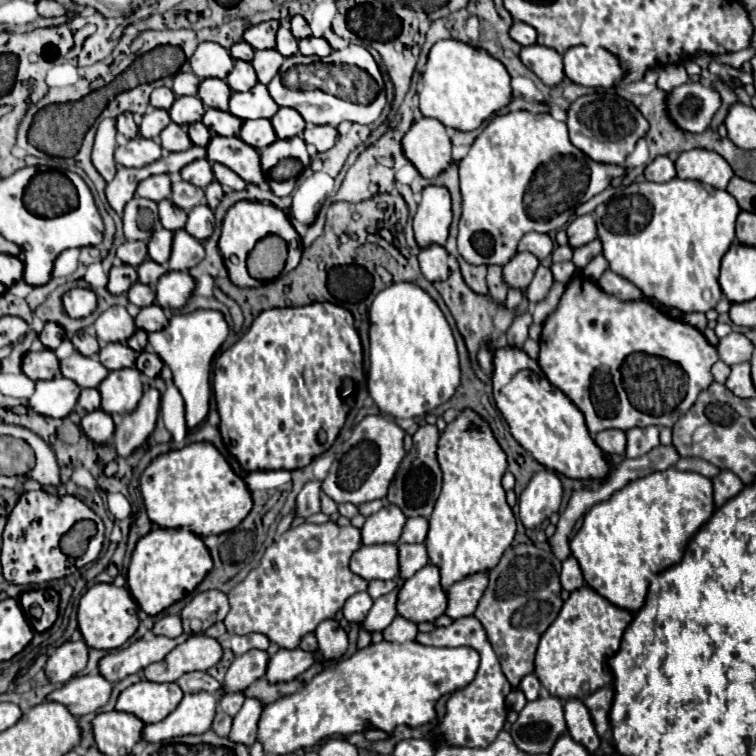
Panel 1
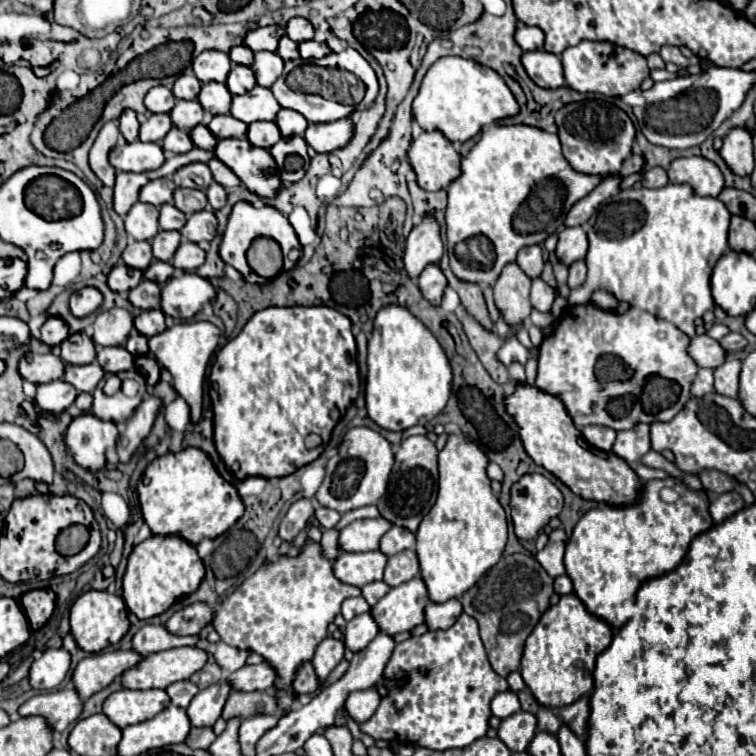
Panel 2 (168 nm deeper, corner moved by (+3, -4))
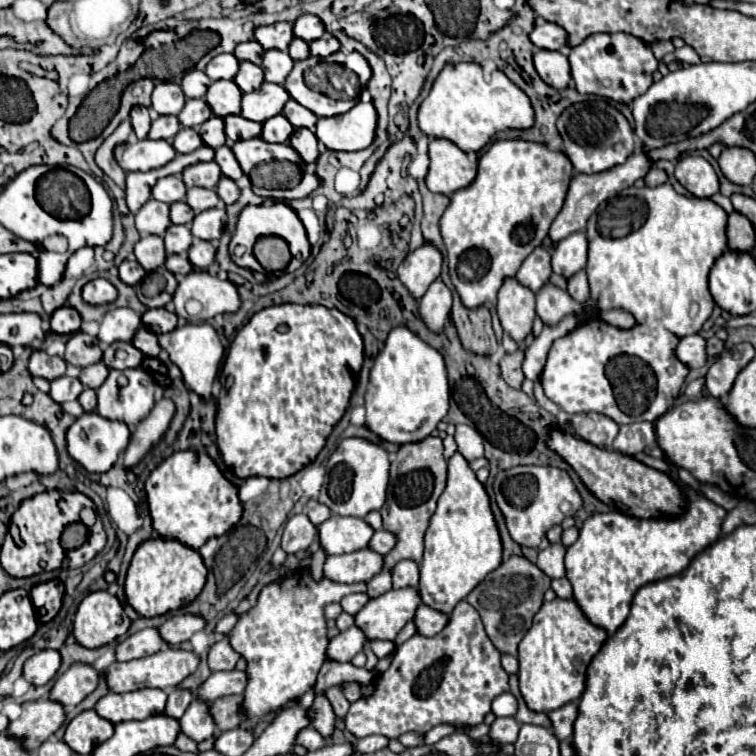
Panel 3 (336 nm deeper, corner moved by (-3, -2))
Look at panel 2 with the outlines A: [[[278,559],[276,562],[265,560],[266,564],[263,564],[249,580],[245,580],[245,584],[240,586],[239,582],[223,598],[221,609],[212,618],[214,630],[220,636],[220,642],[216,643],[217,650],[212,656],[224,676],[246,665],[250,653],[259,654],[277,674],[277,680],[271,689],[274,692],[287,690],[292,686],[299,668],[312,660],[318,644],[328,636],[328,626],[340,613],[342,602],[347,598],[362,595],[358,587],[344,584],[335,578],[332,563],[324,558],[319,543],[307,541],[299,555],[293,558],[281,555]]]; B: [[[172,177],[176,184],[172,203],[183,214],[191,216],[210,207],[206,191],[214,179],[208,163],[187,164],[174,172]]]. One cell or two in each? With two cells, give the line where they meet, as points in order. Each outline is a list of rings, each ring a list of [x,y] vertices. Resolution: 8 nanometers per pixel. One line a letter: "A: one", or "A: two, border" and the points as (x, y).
A: two, border (220, 641), (235, 647), (250, 652)
B: two, border (176, 187), (197, 188), (205, 192)

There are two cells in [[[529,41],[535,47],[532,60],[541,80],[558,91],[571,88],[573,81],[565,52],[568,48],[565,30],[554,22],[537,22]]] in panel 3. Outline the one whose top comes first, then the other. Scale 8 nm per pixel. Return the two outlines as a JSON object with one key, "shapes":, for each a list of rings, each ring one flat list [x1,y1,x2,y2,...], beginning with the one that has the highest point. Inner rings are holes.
{"shapes":[[[537,22,529,36,535,49,565,51,568,48,567,33,554,22]],[[535,49,532,60,537,74,548,87,558,91,571,88,573,81,567,52]]]}

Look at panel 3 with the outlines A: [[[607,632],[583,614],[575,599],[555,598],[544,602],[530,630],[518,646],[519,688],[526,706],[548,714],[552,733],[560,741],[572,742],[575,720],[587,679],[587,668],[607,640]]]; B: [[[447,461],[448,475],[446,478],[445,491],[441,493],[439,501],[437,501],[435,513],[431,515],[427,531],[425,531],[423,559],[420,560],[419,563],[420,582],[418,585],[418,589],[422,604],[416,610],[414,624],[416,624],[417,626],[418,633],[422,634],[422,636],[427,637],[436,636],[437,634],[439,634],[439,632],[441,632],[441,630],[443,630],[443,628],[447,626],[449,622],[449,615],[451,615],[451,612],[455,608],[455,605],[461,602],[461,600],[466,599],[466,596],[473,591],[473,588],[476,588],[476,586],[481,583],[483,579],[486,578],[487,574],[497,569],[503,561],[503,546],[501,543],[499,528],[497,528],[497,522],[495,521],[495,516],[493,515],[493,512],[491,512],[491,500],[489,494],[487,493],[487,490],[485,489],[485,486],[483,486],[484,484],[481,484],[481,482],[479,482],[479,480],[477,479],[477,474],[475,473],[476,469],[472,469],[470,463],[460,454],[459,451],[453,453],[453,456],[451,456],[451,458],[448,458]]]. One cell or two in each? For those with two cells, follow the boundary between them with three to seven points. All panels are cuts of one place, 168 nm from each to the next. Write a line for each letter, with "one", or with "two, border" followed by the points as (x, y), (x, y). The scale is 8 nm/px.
A: two, border (576, 702), (574, 700), (565, 703), (547, 713)
B: two, border (422, 603), (426, 603), (448, 615)

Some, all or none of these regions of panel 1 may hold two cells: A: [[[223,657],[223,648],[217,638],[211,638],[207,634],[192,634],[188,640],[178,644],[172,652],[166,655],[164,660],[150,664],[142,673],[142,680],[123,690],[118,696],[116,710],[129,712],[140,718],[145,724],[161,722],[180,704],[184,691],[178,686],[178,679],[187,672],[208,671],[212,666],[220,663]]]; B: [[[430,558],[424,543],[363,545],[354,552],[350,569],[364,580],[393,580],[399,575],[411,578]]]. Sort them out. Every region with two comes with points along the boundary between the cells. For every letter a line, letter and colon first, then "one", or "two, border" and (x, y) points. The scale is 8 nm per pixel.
A: two, border (142, 678), (159, 682), (176, 682)
B: two, border (397, 544), (398, 559), (400, 574)

